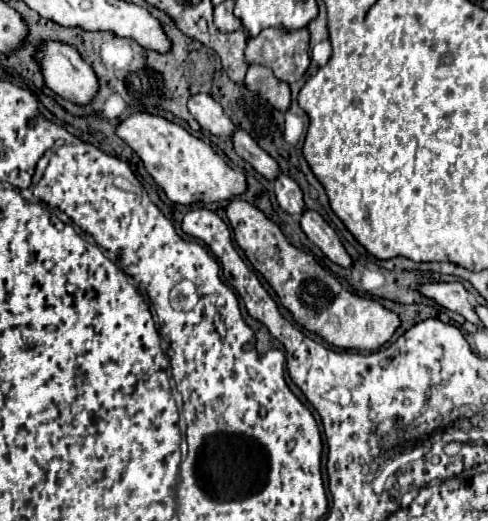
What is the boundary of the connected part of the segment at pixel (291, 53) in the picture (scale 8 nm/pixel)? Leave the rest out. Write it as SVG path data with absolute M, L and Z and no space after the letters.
M264 28L258 36L248 40L246 46L246 60L248 64L258 62L264 66L270 66L274 76L278 80L284 80L288 84L300 80L310 64L310 56L308 56L308 46L310 46L310 34L308 28L300 28L300 30L286 30L286 28Z

